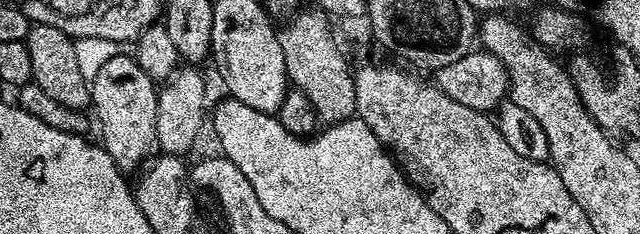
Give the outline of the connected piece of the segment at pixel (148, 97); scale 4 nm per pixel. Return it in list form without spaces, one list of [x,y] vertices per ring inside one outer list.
[[[101,75],[90,82],[90,109],[94,114],[95,128],[96,125],[100,128],[98,141],[121,171],[136,168],[139,170],[141,166],[151,162],[160,153],[158,123],[156,122],[158,85],[157,82],[143,75],[135,75],[136,77],[108,76]]]

